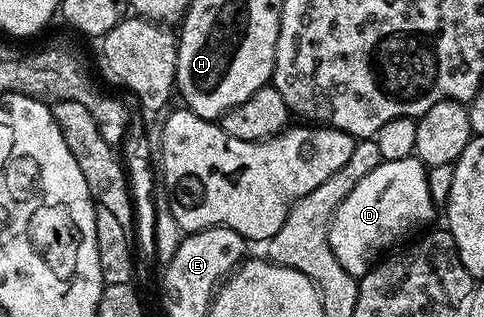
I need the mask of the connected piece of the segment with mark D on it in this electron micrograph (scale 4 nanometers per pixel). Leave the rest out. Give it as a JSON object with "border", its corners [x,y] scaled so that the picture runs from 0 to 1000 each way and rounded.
{"border":[[[860,492],[789,508],[702,640],[680,710],[678,757],[700,833],[727,871],[754,871],[779,801],[886,703],[903,647],[890,625],[884,533]]]}

